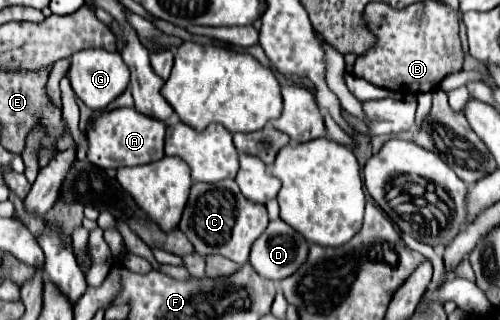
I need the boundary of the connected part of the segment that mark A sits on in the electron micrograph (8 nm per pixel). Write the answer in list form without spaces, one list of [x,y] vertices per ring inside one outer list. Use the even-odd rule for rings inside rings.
[[[118,108],[98,116],[86,132],[88,138],[88,160],[98,168],[122,168],[138,166],[160,160],[164,156],[164,134],[166,124],[154,118],[148,118],[134,108]]]

